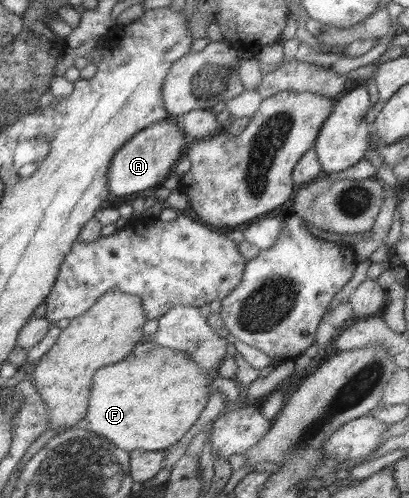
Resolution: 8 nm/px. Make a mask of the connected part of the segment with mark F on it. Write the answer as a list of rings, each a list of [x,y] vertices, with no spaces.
[[[138,342],[132,351],[120,362],[101,366],[92,375],[92,386],[88,399],[88,410],[82,420],[75,425],[89,432],[108,438],[116,448],[125,451],[164,451],[167,446],[174,445],[190,427],[204,408],[210,391],[210,380],[204,368],[192,362],[182,352],[154,344],[154,342]]]

